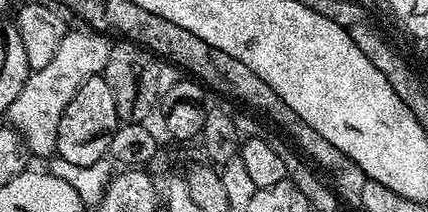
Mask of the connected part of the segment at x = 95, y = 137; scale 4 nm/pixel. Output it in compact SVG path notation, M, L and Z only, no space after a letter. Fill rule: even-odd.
M104 76L84 80L80 92L72 96L68 108L64 108L64 116L60 116L60 128L56 128L57 157L68 160L68 164L96 164L96 160L109 155L112 136L119 125L116 96L112 96L108 80Z

